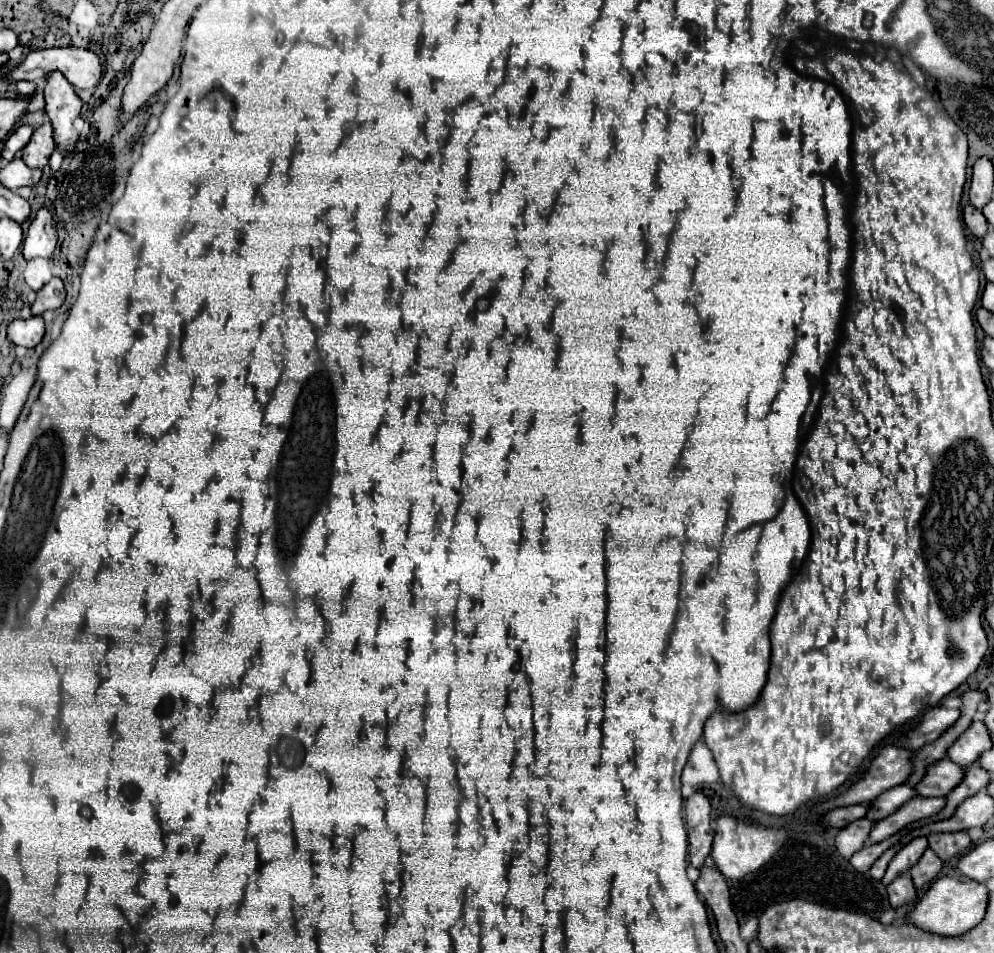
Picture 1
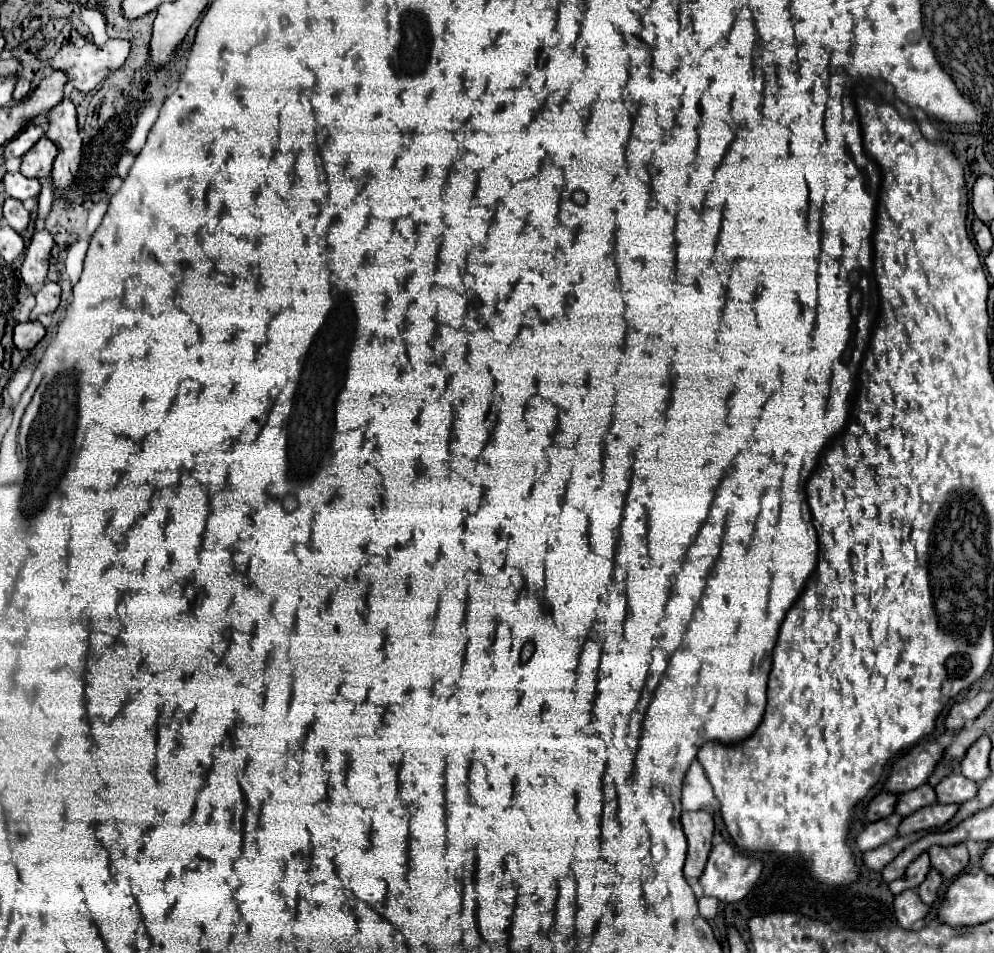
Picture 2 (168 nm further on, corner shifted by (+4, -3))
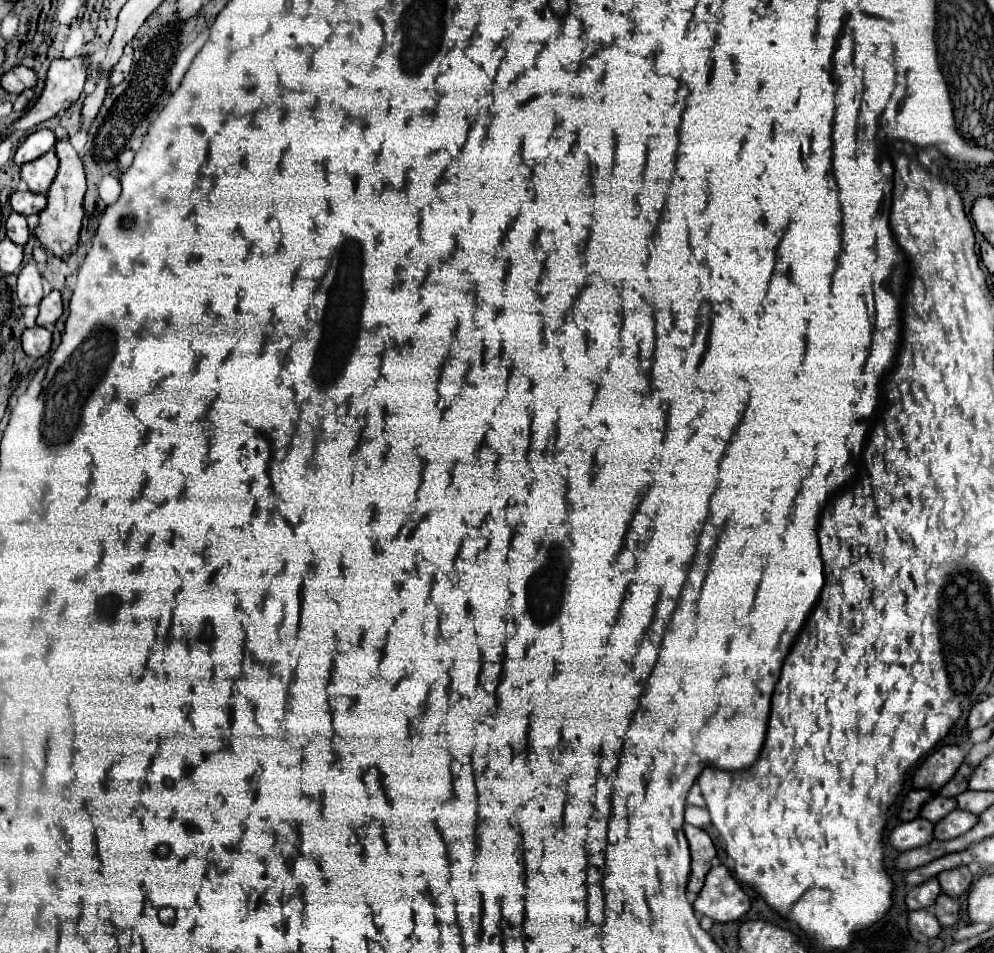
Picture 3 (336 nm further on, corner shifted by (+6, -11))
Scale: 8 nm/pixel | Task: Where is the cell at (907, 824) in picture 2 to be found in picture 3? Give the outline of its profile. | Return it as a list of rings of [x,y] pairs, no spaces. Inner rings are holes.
[[[954,809],[948,813],[948,817],[944,817],[942,821],[938,821],[934,825],[934,839],[938,839],[938,841],[954,839],[954,837],[966,833],[968,829],[972,829],[976,821],[978,821],[978,815],[966,813],[962,809]]]

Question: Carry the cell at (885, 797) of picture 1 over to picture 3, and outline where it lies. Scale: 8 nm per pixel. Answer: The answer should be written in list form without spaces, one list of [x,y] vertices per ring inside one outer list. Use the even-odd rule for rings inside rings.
[[[934,795],[930,801],[926,801],[920,809],[920,817],[926,819],[926,821],[932,821],[932,823],[938,823],[942,817],[946,817],[952,809],[956,809],[954,805],[954,799],[948,799],[948,797],[938,797]]]

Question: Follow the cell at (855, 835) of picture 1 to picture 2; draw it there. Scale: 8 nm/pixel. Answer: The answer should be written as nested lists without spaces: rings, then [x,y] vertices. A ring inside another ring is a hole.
[[[890,815],[886,819],[880,819],[876,823],[870,823],[860,835],[858,835],[858,847],[862,851],[872,851],[892,839],[898,837],[898,825],[904,817],[896,817],[896,815]]]

